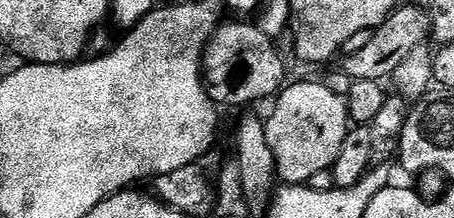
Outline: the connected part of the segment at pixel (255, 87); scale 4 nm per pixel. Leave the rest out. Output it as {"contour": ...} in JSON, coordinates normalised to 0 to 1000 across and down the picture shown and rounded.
{"contour":[[[485,106],[452,243],[452,385],[476,486],[535,495],[568,459],[612,445],[634,381],[632,294],[615,243],[612,197],[573,138],[568,106]]]}

